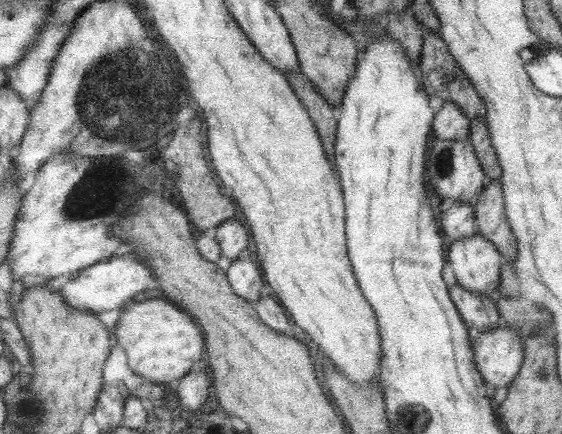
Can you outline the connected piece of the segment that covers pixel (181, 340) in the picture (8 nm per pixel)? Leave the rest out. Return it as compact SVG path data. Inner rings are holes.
M147 297L120 310L115 323L117 346L127 358L127 370L148 385L170 385L181 379L204 353L204 337L182 309L165 299Z

